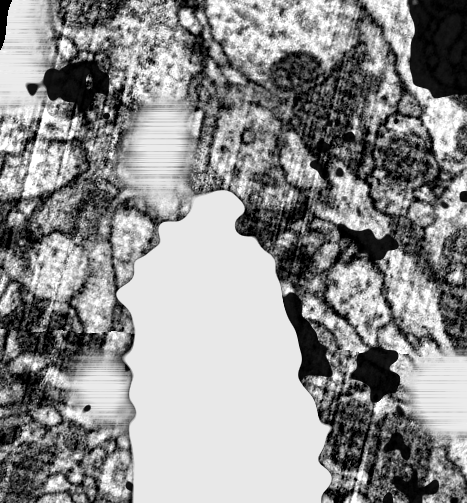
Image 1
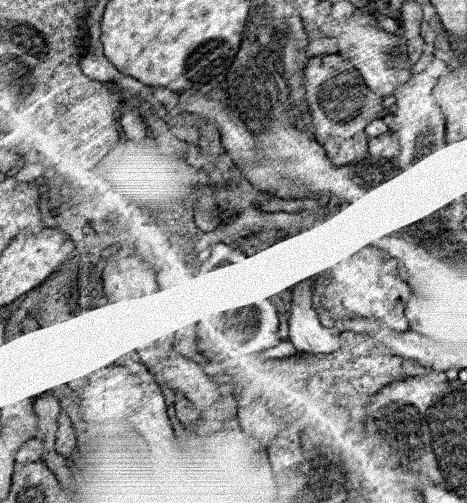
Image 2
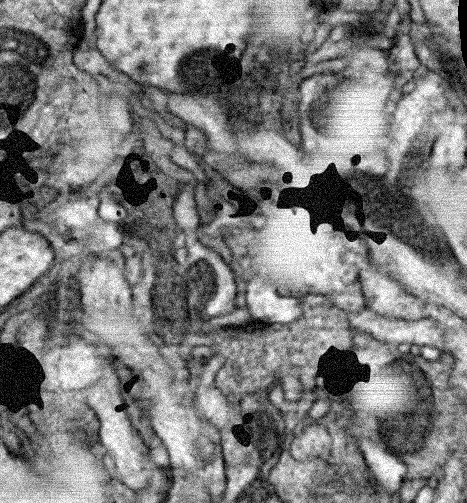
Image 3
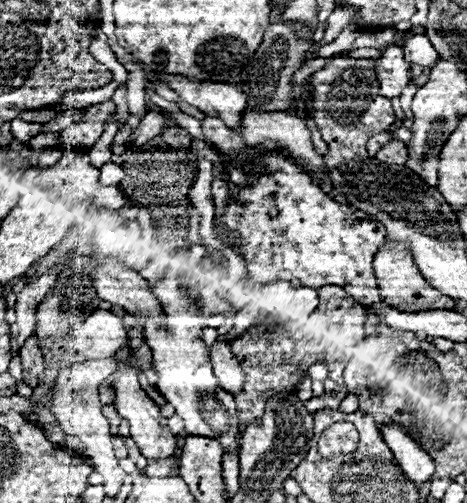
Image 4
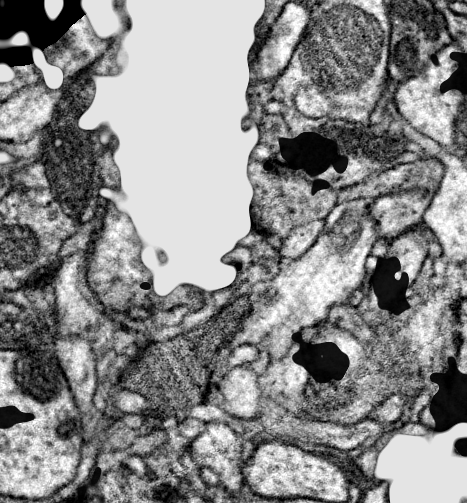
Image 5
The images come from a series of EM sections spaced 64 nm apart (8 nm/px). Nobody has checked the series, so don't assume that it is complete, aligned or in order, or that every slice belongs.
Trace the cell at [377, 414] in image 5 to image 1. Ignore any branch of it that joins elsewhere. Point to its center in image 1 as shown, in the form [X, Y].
[9, 303]

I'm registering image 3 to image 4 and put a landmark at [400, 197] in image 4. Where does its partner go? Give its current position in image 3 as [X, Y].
[384, 207]

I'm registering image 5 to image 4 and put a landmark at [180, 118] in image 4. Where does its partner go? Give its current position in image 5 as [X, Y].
[112, 381]

